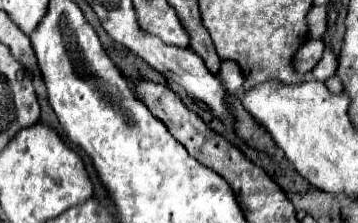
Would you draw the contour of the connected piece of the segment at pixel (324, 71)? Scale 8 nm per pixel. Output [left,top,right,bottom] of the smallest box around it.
[312,47,338,81]

